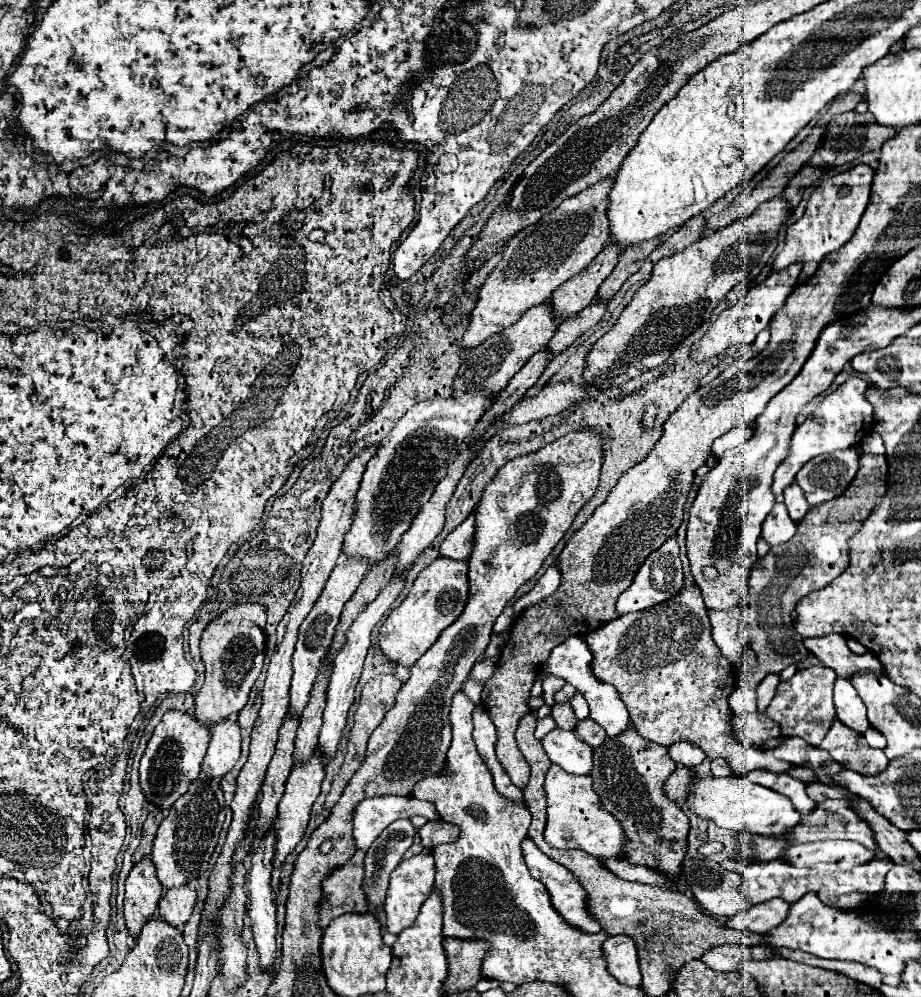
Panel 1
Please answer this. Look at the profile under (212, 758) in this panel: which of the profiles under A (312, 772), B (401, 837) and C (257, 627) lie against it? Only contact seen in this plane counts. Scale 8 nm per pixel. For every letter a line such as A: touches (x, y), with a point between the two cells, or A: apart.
A: apart
B: apart
C: touches (222, 720)

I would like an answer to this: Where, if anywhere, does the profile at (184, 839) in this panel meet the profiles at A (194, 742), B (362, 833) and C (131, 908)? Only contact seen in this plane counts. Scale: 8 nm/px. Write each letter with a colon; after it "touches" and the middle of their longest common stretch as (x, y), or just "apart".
A: touches (185, 791)
B: apart
C: touches (156, 872)

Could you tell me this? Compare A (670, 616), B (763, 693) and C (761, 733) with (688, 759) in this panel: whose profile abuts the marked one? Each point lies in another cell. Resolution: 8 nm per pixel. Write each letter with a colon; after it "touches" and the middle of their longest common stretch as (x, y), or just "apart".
A: touches (689, 742)
B: apart
C: apart

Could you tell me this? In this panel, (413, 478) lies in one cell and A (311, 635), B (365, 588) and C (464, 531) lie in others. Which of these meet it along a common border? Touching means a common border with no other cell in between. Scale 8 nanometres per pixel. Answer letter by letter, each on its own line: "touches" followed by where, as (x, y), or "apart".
A: touches (358, 560)
B: touches (381, 559)
C: apart

